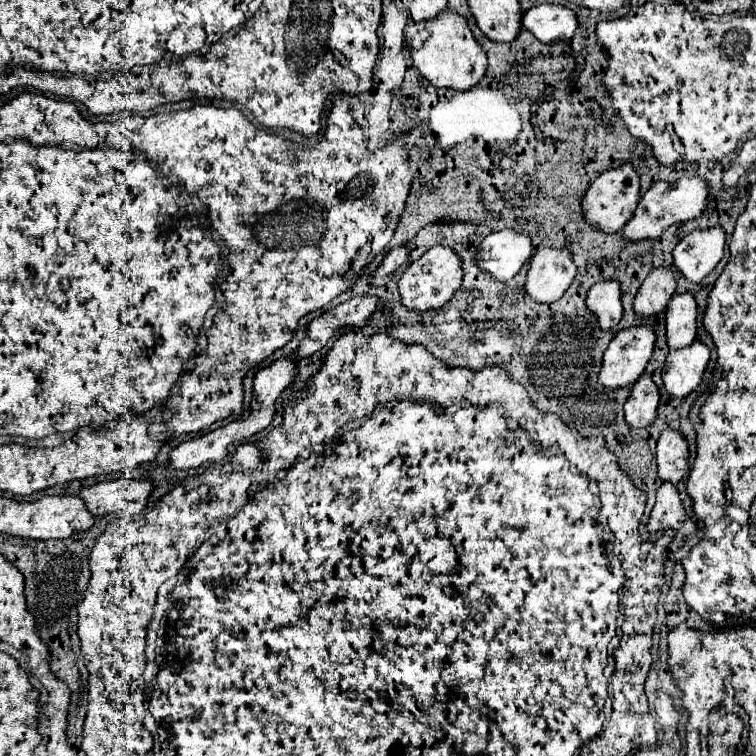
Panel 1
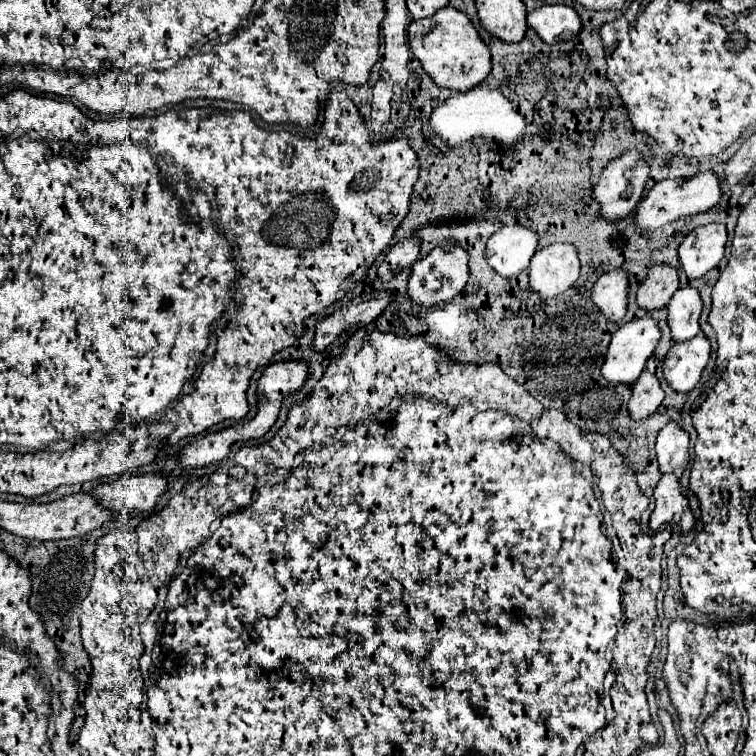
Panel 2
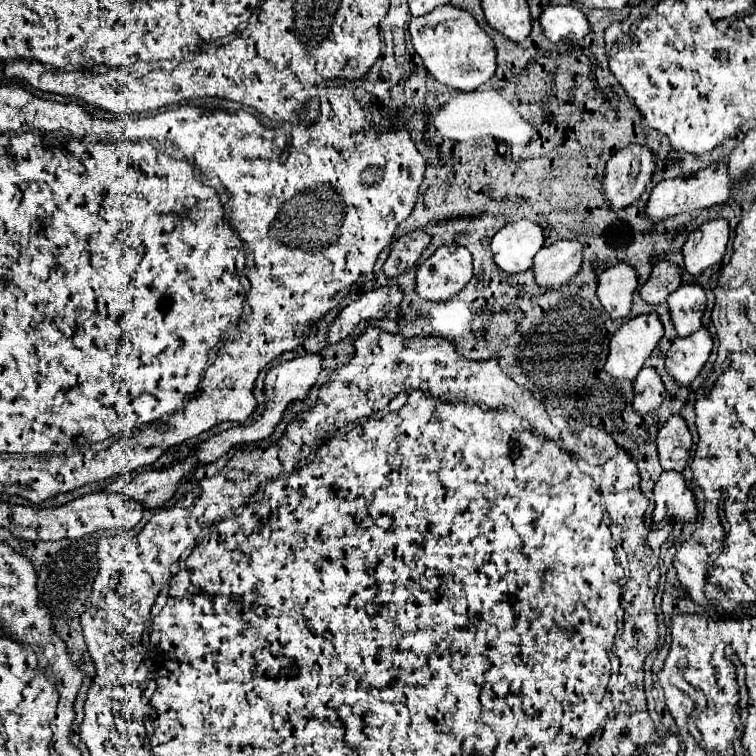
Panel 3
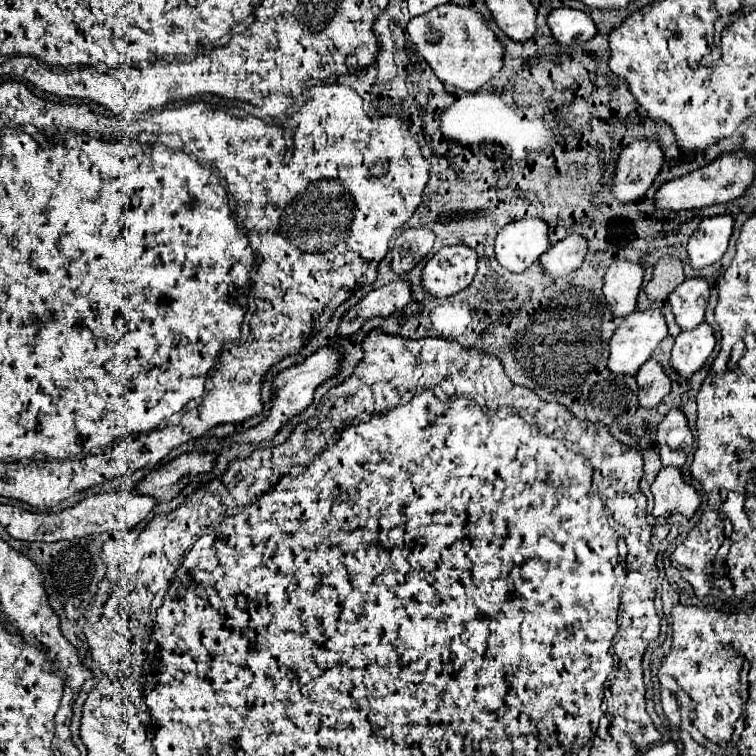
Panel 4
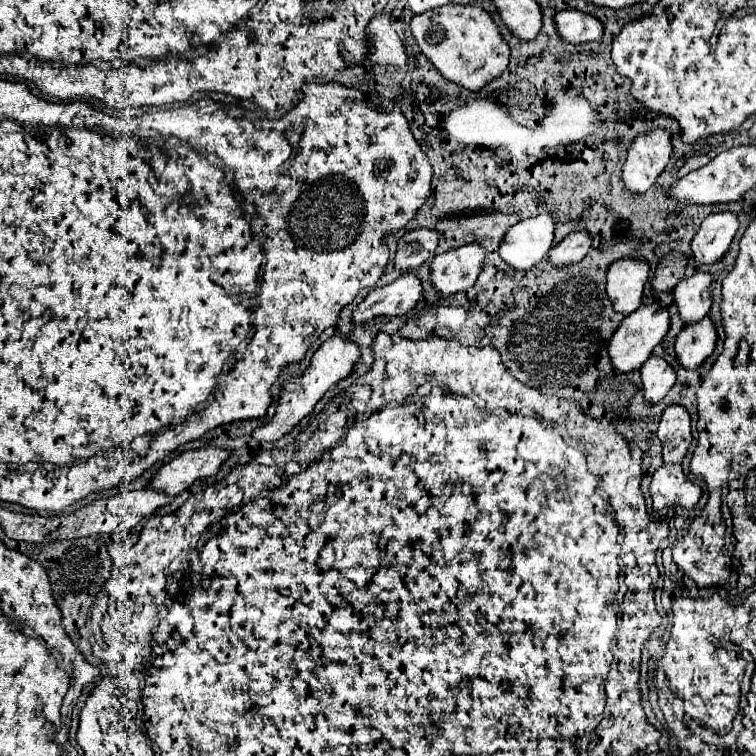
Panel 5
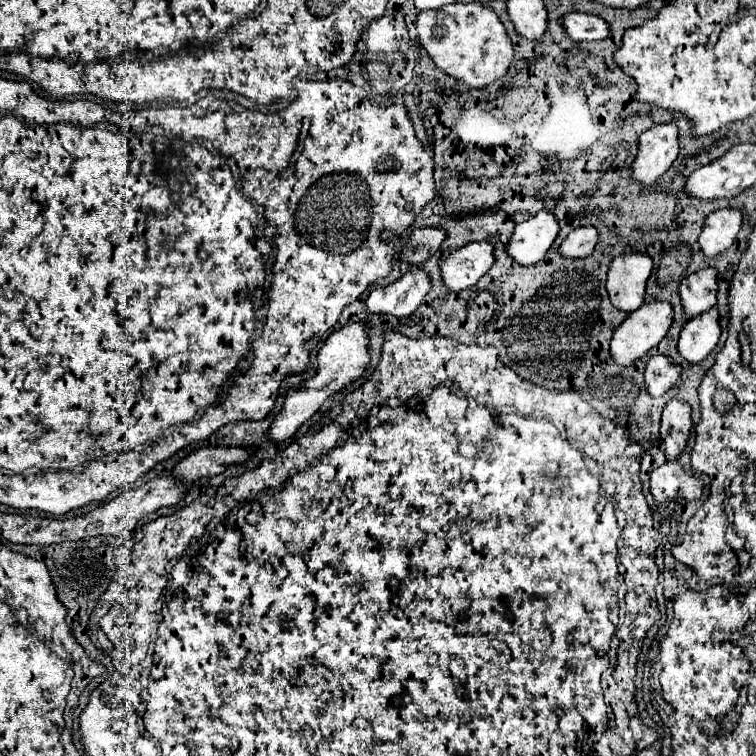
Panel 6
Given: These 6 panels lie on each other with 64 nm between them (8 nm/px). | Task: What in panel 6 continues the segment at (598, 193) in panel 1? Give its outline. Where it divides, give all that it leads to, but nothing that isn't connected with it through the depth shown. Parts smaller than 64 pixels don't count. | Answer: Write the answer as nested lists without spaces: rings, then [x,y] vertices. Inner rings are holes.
[[[674,124],[652,126],[638,136],[638,154],[630,166],[632,178],[642,188],[654,182],[670,168],[678,156],[678,128]]]

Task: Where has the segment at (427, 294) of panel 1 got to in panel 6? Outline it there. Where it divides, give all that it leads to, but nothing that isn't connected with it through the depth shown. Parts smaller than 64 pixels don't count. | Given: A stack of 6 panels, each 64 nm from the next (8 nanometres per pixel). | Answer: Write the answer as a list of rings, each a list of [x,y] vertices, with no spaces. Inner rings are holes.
[[[470,242],[440,260],[442,282],[450,292],[474,286],[492,266],[494,254],[490,242]]]

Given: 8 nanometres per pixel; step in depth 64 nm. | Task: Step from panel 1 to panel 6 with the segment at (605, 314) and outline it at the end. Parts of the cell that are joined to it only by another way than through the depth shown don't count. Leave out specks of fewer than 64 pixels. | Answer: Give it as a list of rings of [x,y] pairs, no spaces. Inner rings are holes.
[[[620,254],[610,262],[606,290],[612,306],[624,312],[634,312],[644,302],[646,280],[652,272],[648,254]]]

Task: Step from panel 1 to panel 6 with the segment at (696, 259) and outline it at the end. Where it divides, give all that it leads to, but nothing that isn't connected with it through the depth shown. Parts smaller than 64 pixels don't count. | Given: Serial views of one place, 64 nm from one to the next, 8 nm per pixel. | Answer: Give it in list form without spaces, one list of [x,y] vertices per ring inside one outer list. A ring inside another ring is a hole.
[[[722,208],[708,214],[704,228],[698,236],[700,252],[706,258],[714,258],[732,246],[742,224],[742,212],[738,208]]]

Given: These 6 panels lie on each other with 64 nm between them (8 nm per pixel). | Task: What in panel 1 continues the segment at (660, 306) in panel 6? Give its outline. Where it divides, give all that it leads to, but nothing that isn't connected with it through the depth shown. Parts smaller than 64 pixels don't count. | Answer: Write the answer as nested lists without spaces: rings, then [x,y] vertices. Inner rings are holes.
[[[650,326],[620,330],[604,352],[602,370],[598,374],[600,384],[612,390],[632,386],[652,356],[654,340],[656,336]]]

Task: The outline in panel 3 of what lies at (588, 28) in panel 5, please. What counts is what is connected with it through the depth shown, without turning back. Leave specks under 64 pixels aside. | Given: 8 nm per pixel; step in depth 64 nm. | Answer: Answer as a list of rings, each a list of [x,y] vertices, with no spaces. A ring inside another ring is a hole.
[[[548,6],[540,14],[540,26],[550,42],[578,42],[588,34],[588,20],[576,6]]]

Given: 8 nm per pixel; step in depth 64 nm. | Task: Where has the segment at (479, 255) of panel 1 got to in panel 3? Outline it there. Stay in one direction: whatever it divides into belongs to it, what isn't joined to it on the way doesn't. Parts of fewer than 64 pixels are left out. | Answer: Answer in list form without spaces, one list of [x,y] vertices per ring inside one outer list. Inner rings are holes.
[[[528,220],[506,224],[494,234],[490,242],[494,262],[504,274],[526,272],[532,266],[534,254],[542,246],[544,246],[542,226]]]

